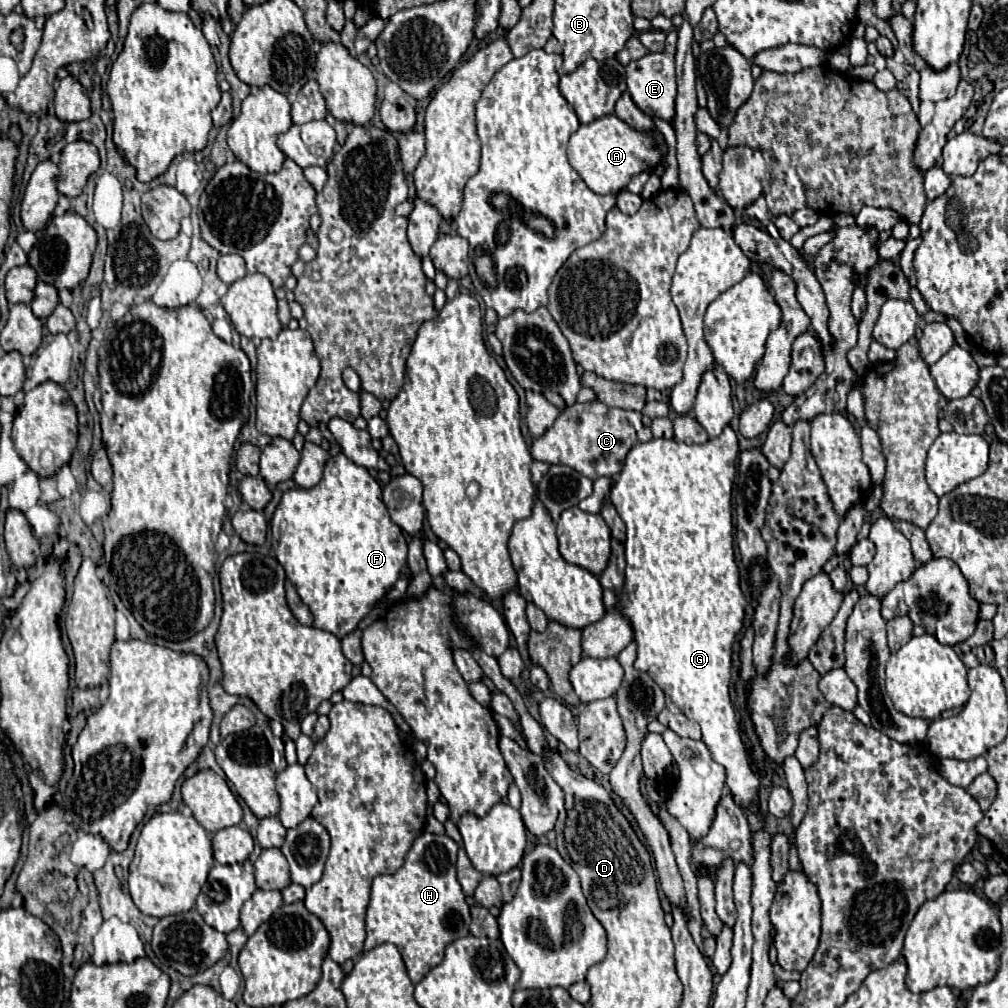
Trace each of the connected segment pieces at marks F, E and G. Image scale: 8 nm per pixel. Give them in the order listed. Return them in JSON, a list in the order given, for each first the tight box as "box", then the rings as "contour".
[{"box":[271,454,407,640],"contour":[[[335,454],[327,460],[325,464],[325,470],[323,470],[323,478],[317,486],[313,488],[289,488],[283,492],[281,496],[281,502],[277,504],[277,510],[275,510],[275,516],[271,520],[271,530],[273,530],[273,552],[275,552],[275,558],[281,562],[281,566],[285,568],[287,572],[287,578],[293,582],[297,594],[301,596],[301,600],[309,606],[313,618],[315,618],[315,628],[321,628],[321,630],[327,630],[331,634],[335,634],[339,640],[343,636],[347,636],[349,632],[353,632],[357,628],[357,624],[367,616],[367,612],[375,606],[375,602],[379,602],[383,596],[385,596],[385,590],[389,586],[393,586],[399,578],[399,572],[401,568],[407,564],[407,544],[405,544],[405,538],[401,534],[401,528],[397,524],[391,522],[389,518],[389,512],[381,500],[381,486],[377,484],[377,480],[369,474],[367,468],[363,466],[357,466],[353,460],[349,460],[345,454]]]},{"box":[627,30,677,122],"contour":[[[671,30],[667,34],[665,50],[651,52],[641,60],[633,60],[627,64],[627,92],[631,94],[637,108],[641,108],[651,118],[661,118],[665,122],[673,122],[675,114],[675,96],[677,96],[675,53],[677,31]]]},{"box":[578,426,759,810],"contour":[[[727,426],[721,436],[717,438],[711,438],[709,442],[705,444],[685,444],[685,442],[677,442],[677,440],[651,440],[651,442],[639,442],[629,454],[627,454],[627,460],[625,460],[625,466],[623,470],[619,472],[619,478],[613,482],[611,486],[611,480],[609,478],[597,478],[595,480],[595,488],[593,488],[593,494],[585,500],[579,502],[578,507],[585,512],[599,512],[601,510],[601,504],[603,504],[603,498],[605,494],[609,492],[611,488],[611,502],[613,506],[617,508],[621,520],[625,522],[627,526],[627,542],[625,542],[625,556],[627,556],[627,570],[625,570],[625,588],[621,592],[621,598],[619,598],[619,610],[623,612],[623,616],[631,622],[633,626],[633,632],[635,632],[635,642],[637,642],[637,660],[635,660],[635,668],[639,672],[647,672],[653,682],[657,682],[657,686],[661,686],[661,690],[681,708],[681,712],[695,720],[699,726],[701,726],[701,732],[703,732],[703,742],[705,746],[709,748],[711,756],[715,762],[719,762],[725,772],[727,772],[727,790],[729,794],[733,796],[733,800],[737,802],[737,806],[741,806],[743,810],[749,810],[751,806],[757,804],[759,800],[759,778],[753,774],[751,770],[751,764],[749,764],[749,758],[747,758],[747,752],[745,752],[745,746],[743,746],[743,740],[741,740],[741,734],[739,734],[739,724],[735,720],[735,710],[733,710],[733,704],[731,704],[731,698],[729,698],[729,680],[731,680],[731,654],[733,654],[733,644],[735,644],[735,638],[737,634],[741,632],[743,628],[743,618],[745,618],[745,606],[747,606],[747,600],[741,592],[741,586],[739,586],[739,568],[735,561],[734,556],[734,526],[733,516],[731,516],[731,492],[733,492],[735,475],[737,469],[735,466],[735,460],[739,455],[739,443],[737,436],[731,426]]]}]

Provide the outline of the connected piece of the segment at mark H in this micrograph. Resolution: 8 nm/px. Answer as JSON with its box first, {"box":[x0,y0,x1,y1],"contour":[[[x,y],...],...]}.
{"box":[363,832,469,984],"contour":[[[423,832],[415,838],[403,866],[393,874],[377,876],[371,886],[371,900],[367,906],[367,938],[363,950],[367,952],[385,942],[395,944],[413,984],[417,984],[433,966],[441,962],[449,942],[469,934],[469,906],[455,876],[457,850],[459,846],[449,836]]]}

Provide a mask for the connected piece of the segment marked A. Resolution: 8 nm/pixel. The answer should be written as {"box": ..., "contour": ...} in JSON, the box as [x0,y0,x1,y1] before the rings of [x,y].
{"box":[567,114,663,194],"contour":[[[609,114],[591,124],[579,126],[579,130],[573,132],[569,138],[567,156],[571,166],[589,186],[589,190],[593,190],[595,194],[615,194],[629,184],[631,176],[641,172],[653,172],[657,168],[657,164],[663,158],[661,146],[663,146],[661,132],[655,132],[653,136],[635,132],[621,118]]]}

